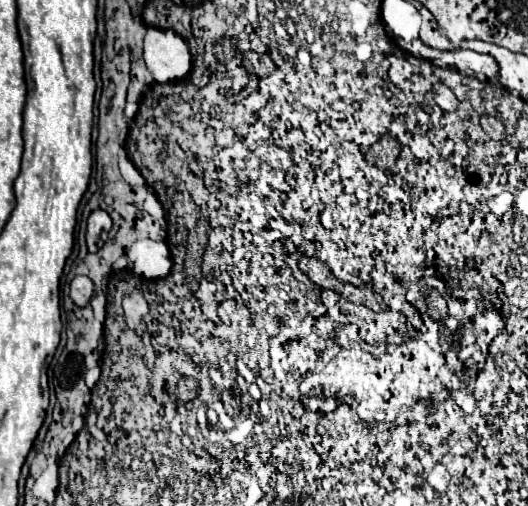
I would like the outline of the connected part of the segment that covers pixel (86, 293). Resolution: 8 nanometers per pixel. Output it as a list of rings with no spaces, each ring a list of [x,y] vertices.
[[[74,276],[74,280],[70,282],[70,298],[74,300],[76,306],[88,306],[92,292],[94,284],[88,276]]]

